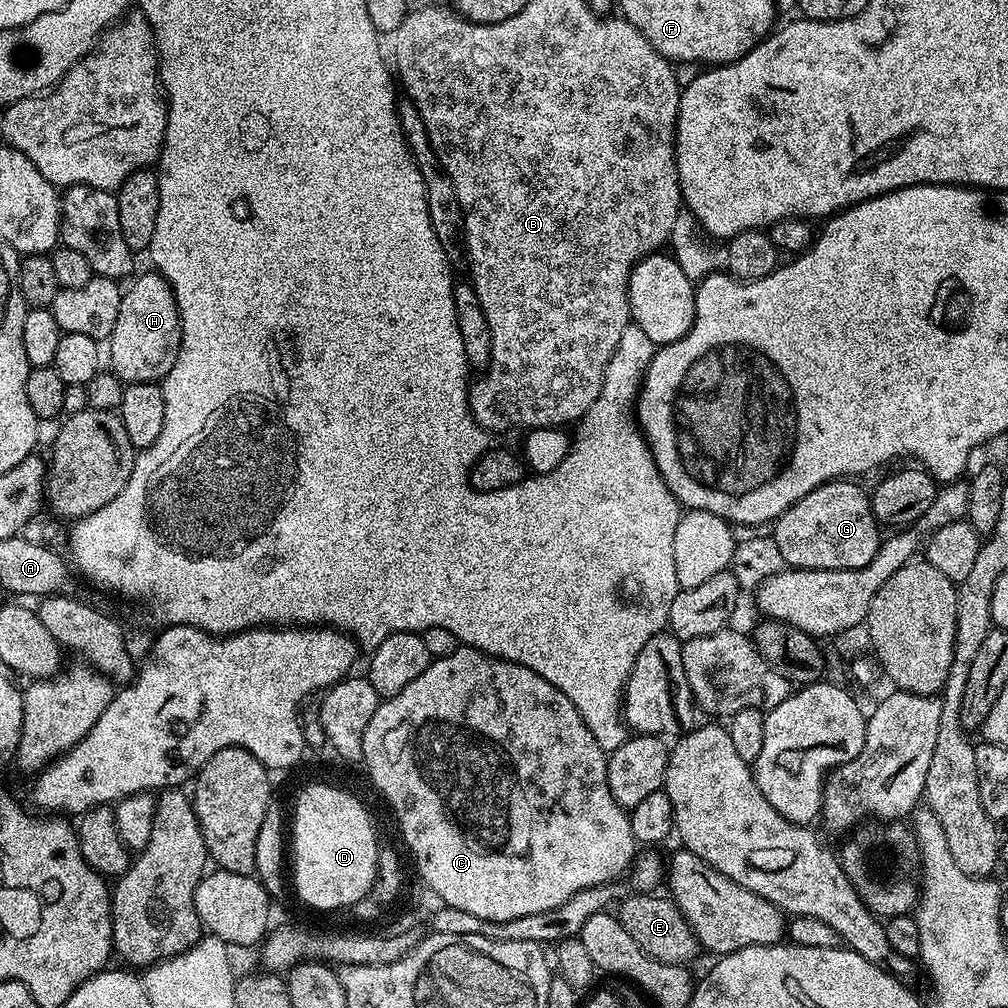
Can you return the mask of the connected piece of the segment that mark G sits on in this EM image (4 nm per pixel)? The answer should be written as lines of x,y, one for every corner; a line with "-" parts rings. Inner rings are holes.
841,478
818,486
775,520
770,535
787,567
854,570
866,566
878,554
882,528
872,513
869,493
856,484

